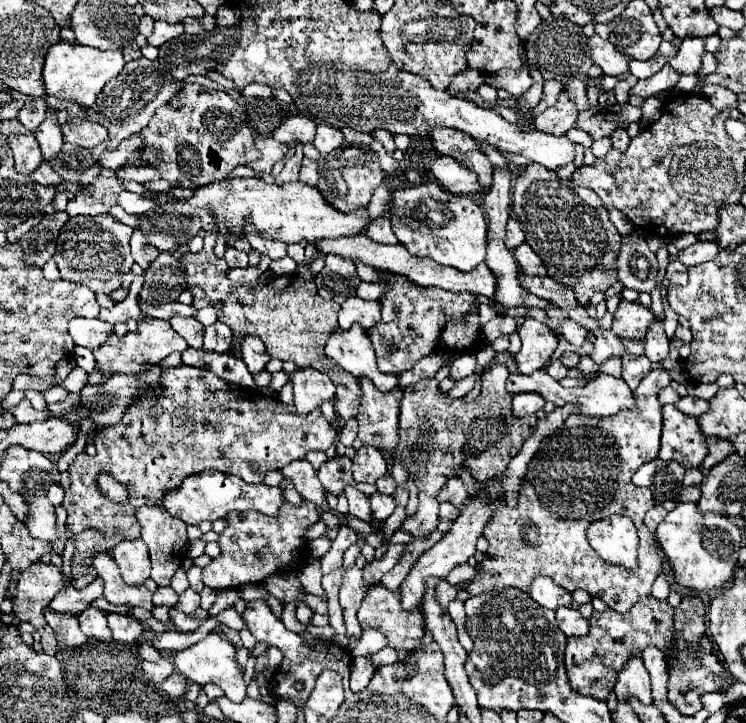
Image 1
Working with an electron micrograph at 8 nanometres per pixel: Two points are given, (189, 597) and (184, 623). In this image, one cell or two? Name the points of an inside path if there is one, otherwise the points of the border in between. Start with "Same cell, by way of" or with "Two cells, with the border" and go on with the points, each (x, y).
Two cells, with the border (176, 607), (176, 609), (179, 609), (181, 612), (187, 614), (191, 614), (191, 612), (196, 612), (200, 610)

